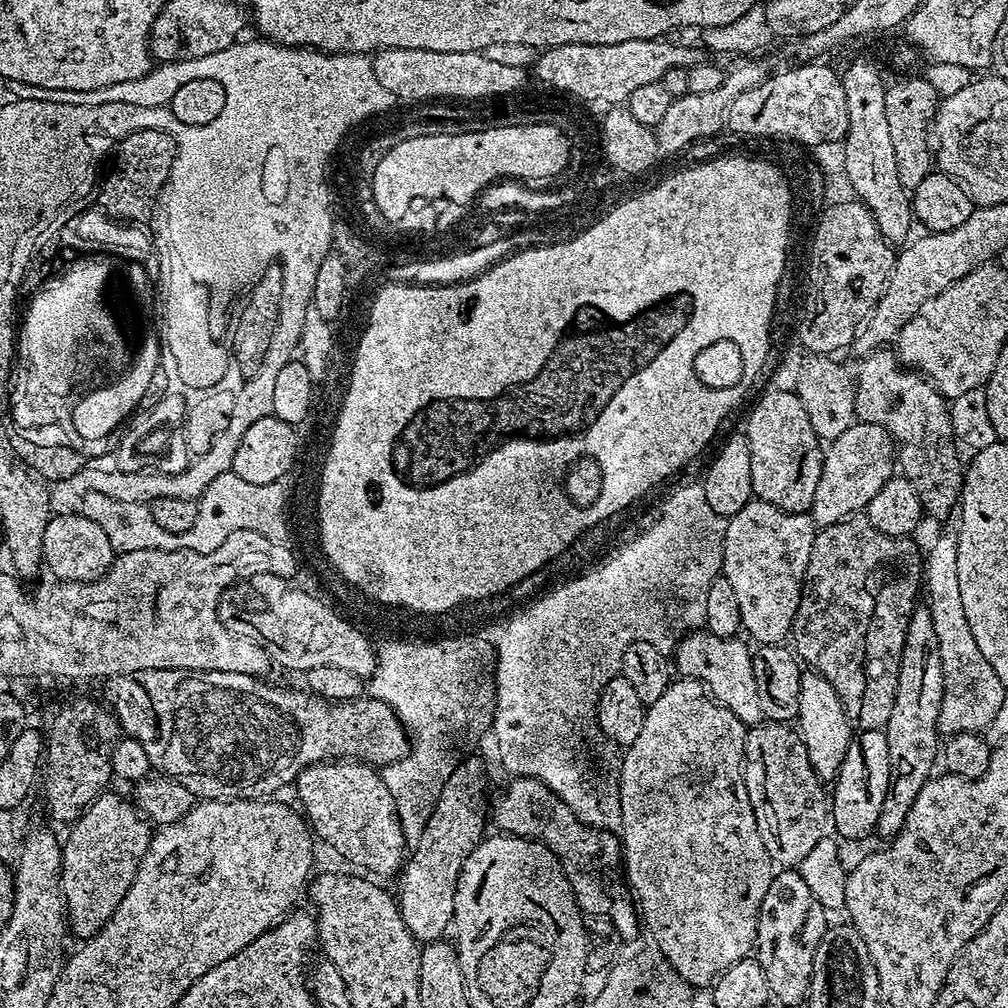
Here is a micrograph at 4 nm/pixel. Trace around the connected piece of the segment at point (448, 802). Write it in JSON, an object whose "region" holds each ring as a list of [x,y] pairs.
{"region":[[[468,758],[464,761],[461,759],[453,773],[446,778],[446,782],[442,786],[442,792],[438,795],[437,804],[433,808],[433,813],[430,814],[429,822],[426,823],[426,828],[418,841],[418,846],[414,846],[410,850],[410,855],[402,868],[402,877],[404,876],[404,878],[400,882],[398,903],[402,914],[402,922],[406,922],[410,934],[416,940],[431,942],[441,939],[447,928],[449,931],[450,925],[453,923],[454,894],[458,886],[460,871],[464,865],[464,859],[475,850],[477,844],[485,835],[484,820],[486,824],[484,768],[476,758]]]}

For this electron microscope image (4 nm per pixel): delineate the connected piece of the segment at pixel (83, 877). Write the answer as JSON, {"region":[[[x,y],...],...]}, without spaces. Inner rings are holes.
{"region":[[[111,790],[103,791],[67,830],[68,837],[63,837],[60,854],[60,885],[68,904],[68,923],[73,937],[80,936],[81,941],[91,940],[102,930],[114,910],[118,910],[118,902],[126,898],[126,890],[130,890],[138,874],[138,866],[150,846],[154,832],[131,799],[123,800]]]}

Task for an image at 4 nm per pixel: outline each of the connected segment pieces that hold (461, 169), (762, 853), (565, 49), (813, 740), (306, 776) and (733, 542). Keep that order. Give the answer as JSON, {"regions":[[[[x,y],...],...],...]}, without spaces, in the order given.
{"regions":[[[[528,125],[528,126],[506,126],[503,128],[485,128],[478,133],[470,134],[454,134],[452,137],[447,134],[438,134],[436,137],[416,137],[410,138],[408,141],[398,142],[398,146],[394,146],[376,163],[376,169],[371,178],[371,203],[376,203],[377,213],[383,216],[396,216],[400,213],[400,208],[404,204],[404,200],[408,200],[408,196],[440,196],[440,192],[444,192],[444,196],[452,196],[452,200],[475,200],[477,196],[484,191],[488,185],[493,182],[503,181],[507,178],[509,181],[515,182],[532,182],[528,180],[548,180],[551,176],[561,175],[565,171],[562,166],[562,149],[565,147],[564,140],[560,140],[560,135],[552,132],[551,128],[546,125]]],[[[676,678],[669,683],[668,688],[662,690],[662,694],[658,694],[652,704],[645,707],[642,730],[639,731],[638,738],[634,738],[634,742],[623,749],[624,761],[620,764],[620,772],[618,771],[622,806],[622,826],[618,836],[622,841],[622,868],[623,871],[628,871],[627,887],[634,893],[635,903],[642,913],[643,927],[645,924],[652,935],[649,936],[651,943],[658,946],[658,950],[674,966],[676,973],[696,990],[704,987],[707,989],[715,984],[726,969],[734,966],[734,962],[745,959],[753,951],[758,910],[762,906],[762,898],[766,898],[766,890],[770,890],[774,875],[774,865],[766,846],[762,846],[762,834],[758,834],[754,810],[750,806],[750,798],[744,785],[746,776],[742,765],[745,731],[746,725],[733,712],[726,710],[726,706],[713,700],[700,681]]],[[[667,39],[631,40],[630,42],[614,42],[613,44],[563,44],[553,48],[543,49],[536,59],[540,62],[540,76],[549,84],[559,85],[559,88],[575,92],[582,102],[592,100],[599,104],[608,103],[620,106],[627,101],[628,95],[642,86],[653,86],[663,78],[664,72],[671,68],[683,70],[692,64],[701,63],[701,49],[687,48],[684,44],[667,44]]],[[[811,670],[801,671],[800,674],[794,728],[802,738],[802,746],[806,746],[806,758],[810,758],[810,766],[816,771],[816,775],[821,781],[833,781],[848,749],[850,721],[834,688]]],[[[341,758],[321,760],[297,774],[294,781],[299,807],[311,831],[320,836],[343,858],[347,852],[358,852],[358,840],[366,834],[398,836],[398,844],[405,844],[402,826],[396,813],[394,798],[386,788],[386,780],[373,765],[362,760]]],[[[755,498],[742,506],[742,510],[727,517],[722,528],[722,576],[734,592],[741,629],[745,633],[748,631],[757,645],[780,644],[783,636],[785,639],[791,633],[813,535],[814,525],[804,512],[784,512]]]]}

